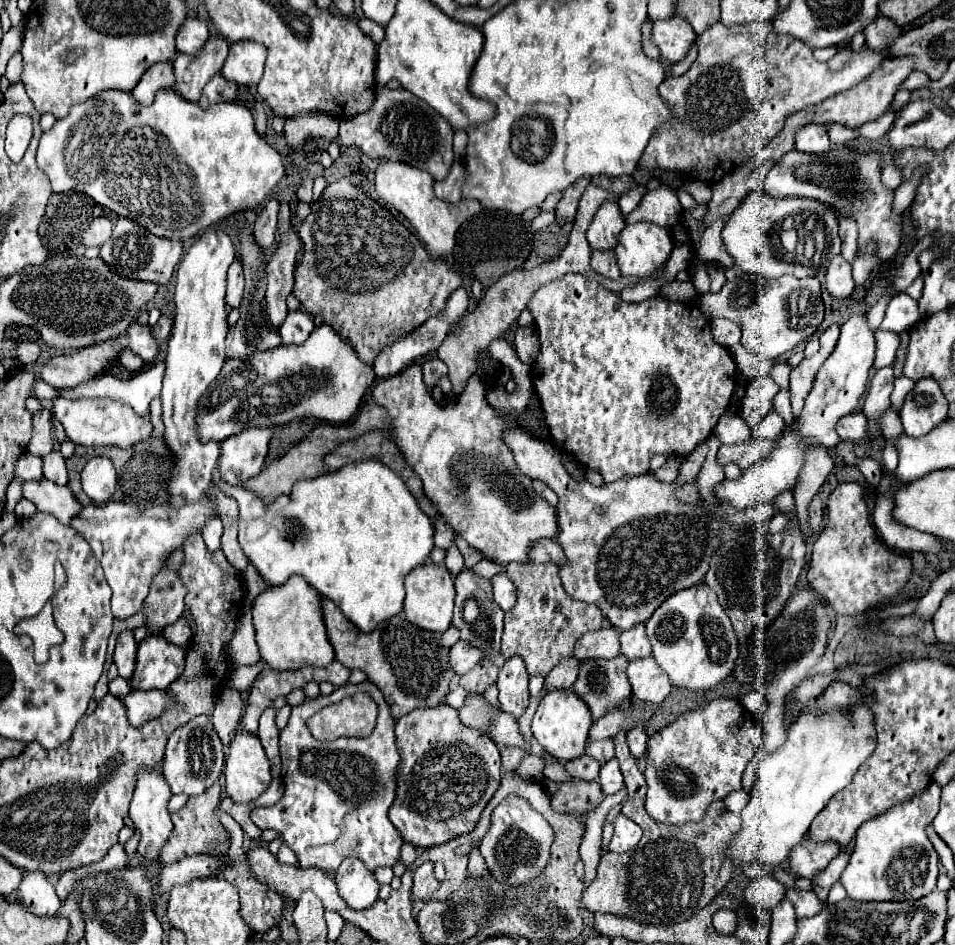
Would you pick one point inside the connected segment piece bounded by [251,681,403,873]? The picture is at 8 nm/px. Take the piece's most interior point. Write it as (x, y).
(337, 793)

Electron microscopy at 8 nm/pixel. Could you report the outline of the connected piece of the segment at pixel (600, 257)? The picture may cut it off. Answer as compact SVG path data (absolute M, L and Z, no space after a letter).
M593 249L591 251L591 267L611 279L619 279L619 267L617 267L617 259L613 251L603 251L603 249Z

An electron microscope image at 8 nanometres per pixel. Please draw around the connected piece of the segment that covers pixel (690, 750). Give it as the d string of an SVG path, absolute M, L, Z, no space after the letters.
M717 699L699 711L689 711L649 739L647 757L647 813L665 825L699 821L713 801L741 789L745 767L755 747L745 737L745 711L739 701Z

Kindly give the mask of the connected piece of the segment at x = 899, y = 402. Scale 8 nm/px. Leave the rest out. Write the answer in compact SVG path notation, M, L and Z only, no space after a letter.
M897 377L895 379L895 389L891 393L891 405L895 409L901 409L903 407L903 401L905 401L907 393L913 389L913 385L915 385L915 381L911 381L909 377Z

